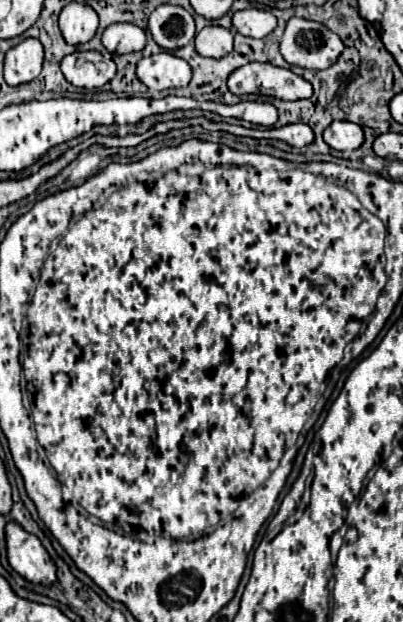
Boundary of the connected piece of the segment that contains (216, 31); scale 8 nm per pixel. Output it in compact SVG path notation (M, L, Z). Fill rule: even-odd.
M209 25L197 33L195 47L197 47L197 53L203 57L221 59L221 57L229 55L233 49L233 33L225 27Z

